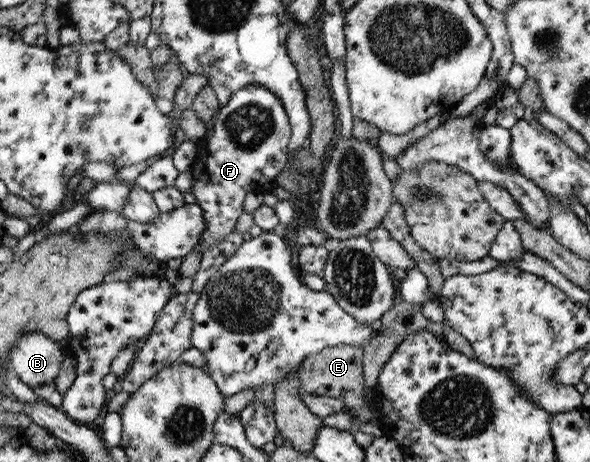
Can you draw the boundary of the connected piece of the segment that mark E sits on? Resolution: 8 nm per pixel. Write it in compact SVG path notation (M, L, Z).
M334 345L305 358L298 369L301 393L334 397L351 409L361 409L368 405L362 399L362 394L366 390L362 377L362 352L358 345Z

